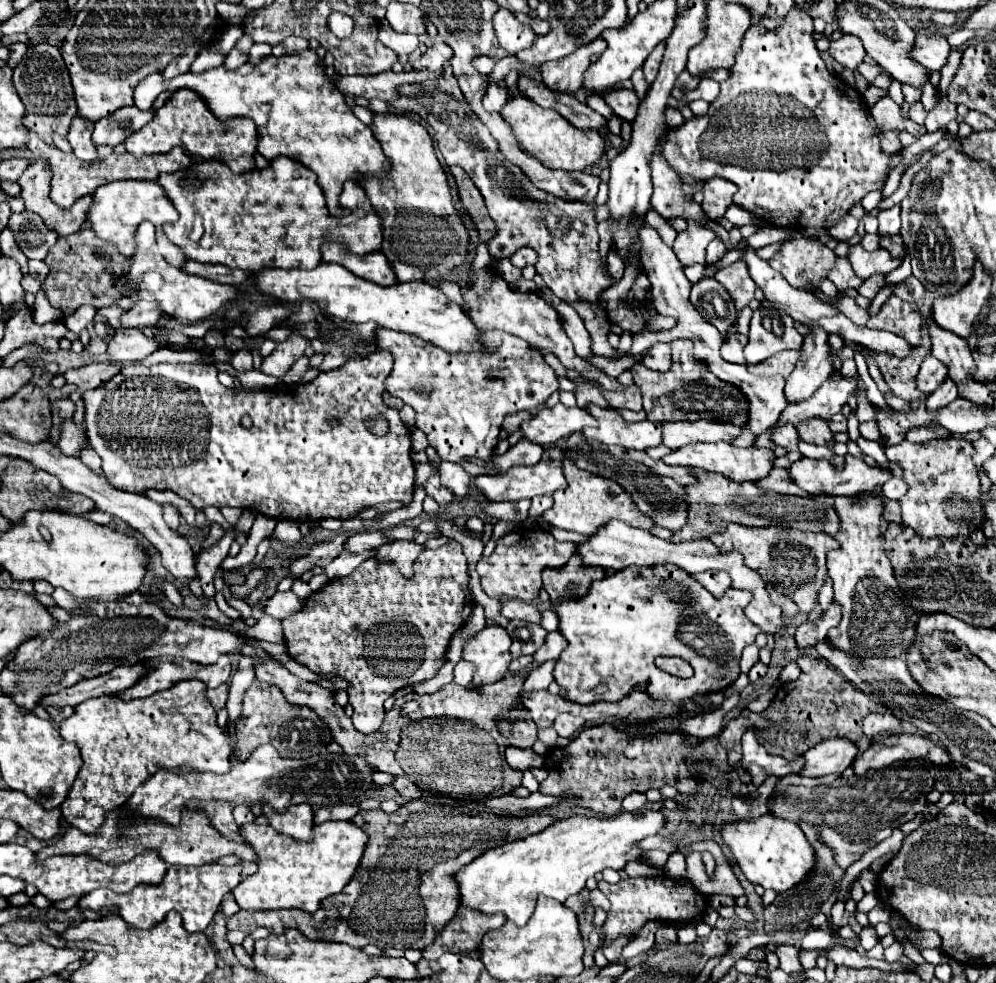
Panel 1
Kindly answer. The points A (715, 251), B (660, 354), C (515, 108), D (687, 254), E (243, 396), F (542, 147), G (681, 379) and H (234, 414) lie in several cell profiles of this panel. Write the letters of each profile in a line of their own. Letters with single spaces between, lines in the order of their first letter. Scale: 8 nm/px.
A
B
C F
D
E H
G

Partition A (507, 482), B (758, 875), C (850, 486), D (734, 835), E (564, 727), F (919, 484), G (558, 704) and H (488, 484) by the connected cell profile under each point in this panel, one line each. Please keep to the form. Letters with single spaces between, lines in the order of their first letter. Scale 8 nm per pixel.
A H
B D
C
E
F
G

